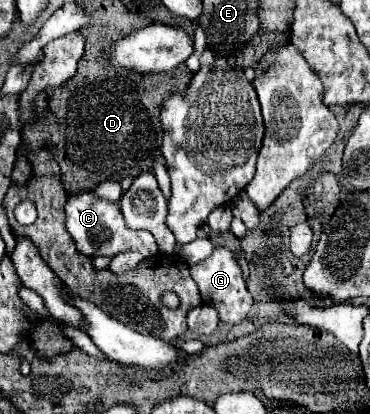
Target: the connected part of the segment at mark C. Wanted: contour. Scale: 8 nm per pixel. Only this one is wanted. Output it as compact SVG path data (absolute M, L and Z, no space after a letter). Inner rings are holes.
M78 192L68 196L64 210L66 210L66 230L72 234L76 248L86 256L92 258L116 256L118 252L126 252L126 250L140 250L140 253L148 258L158 253L158 244L154 236L148 234L146 230L130 230L124 224L118 204L114 202L100 200L92 192Z

